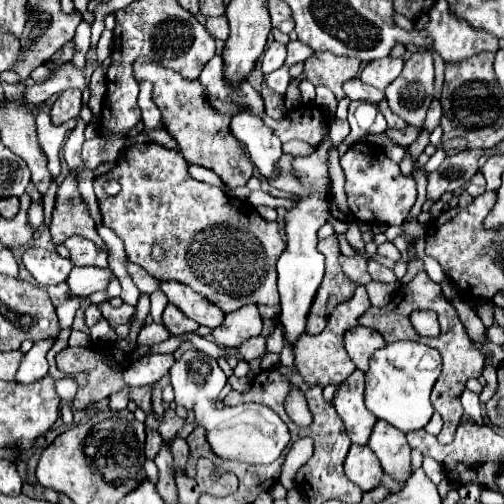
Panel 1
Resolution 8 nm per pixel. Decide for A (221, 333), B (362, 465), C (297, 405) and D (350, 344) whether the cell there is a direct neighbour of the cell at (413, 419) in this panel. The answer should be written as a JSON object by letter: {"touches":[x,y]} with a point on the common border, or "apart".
{"A":"apart","B":"apart","C":"apart","D":{"touches":[371,356]}}

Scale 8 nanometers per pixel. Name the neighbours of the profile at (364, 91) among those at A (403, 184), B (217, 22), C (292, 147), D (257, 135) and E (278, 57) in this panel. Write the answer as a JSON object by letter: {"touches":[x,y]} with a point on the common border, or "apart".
{"A":"apart","B":"apart","C":"apart","D":"apart","E":"apart"}

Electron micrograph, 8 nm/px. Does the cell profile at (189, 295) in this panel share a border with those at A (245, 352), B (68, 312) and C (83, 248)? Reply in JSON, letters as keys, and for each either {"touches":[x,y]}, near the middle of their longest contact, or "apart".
{"A":"apart","B":"apart","C":"apart"}

